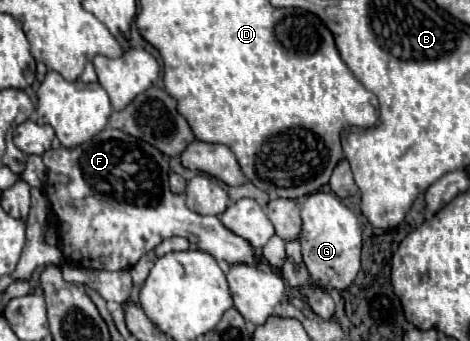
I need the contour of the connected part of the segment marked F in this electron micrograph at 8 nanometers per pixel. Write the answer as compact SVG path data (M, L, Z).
M107 126L97 136L87 140L83 146L45 152L43 162L47 166L45 194L61 224L63 256L67 260L75 260L69 264L77 268L129 270L145 252L151 252L157 244L171 236L187 238L199 250L211 254L217 262L225 262L229 266L257 266L261 260L255 248L245 238L227 230L217 216L201 216L185 206L185 194L171 194L167 158L161 152L157 152L157 148L153 148L151 144L145 144L143 140L129 136L123 130Z

